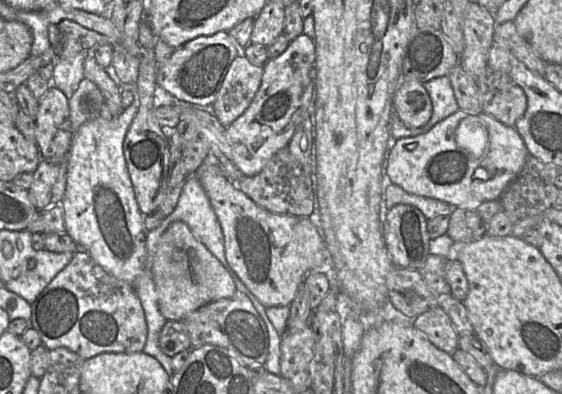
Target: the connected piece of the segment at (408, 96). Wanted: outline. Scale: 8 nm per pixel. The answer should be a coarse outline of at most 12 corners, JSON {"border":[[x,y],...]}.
{"border":[[405,80],[395,91],[393,111],[407,127],[432,117],[424,84]]}

